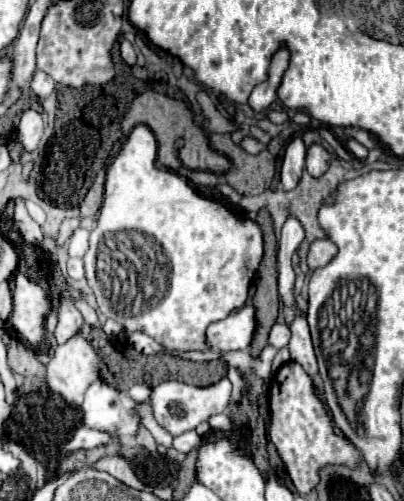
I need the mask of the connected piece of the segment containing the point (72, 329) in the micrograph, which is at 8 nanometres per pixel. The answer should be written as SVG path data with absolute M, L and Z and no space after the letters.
M62 300L62 310L60 310L58 326L56 326L56 340L58 340L58 344L68 342L68 338L76 336L84 326L86 326L86 322L84 322L80 310L72 302Z

